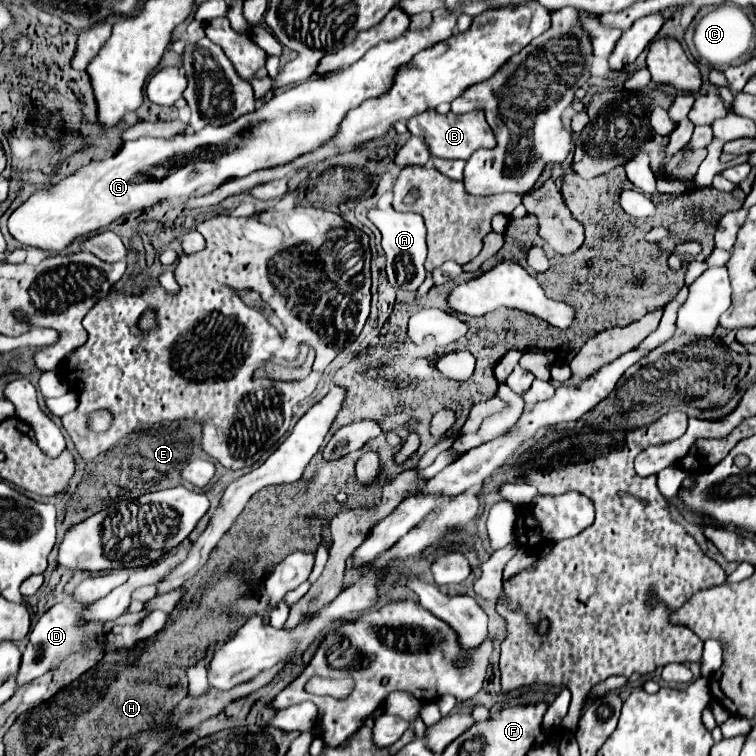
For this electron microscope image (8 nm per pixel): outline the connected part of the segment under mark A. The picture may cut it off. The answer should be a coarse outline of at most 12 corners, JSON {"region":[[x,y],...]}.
{"region":[[370,209],[392,287],[416,291],[426,277],[420,215]]}

